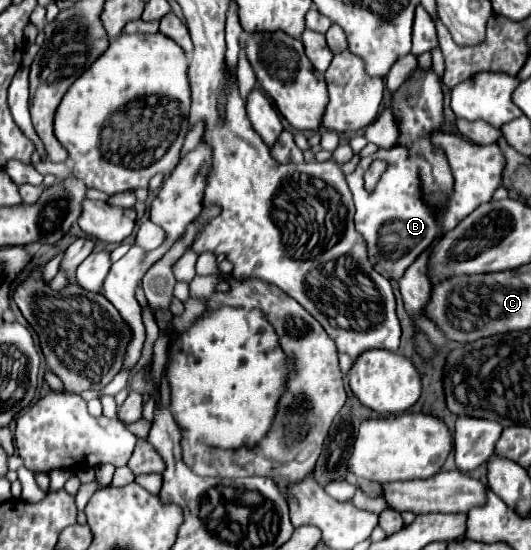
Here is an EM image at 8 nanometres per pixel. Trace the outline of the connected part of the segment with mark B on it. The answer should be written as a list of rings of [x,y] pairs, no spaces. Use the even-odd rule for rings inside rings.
[[[434,130],[430,136],[430,142],[436,148],[442,148],[454,176],[454,190],[446,200],[448,202],[446,206],[434,208],[428,202],[424,202],[424,196],[420,192],[418,168],[412,164],[406,146],[392,146],[388,150],[378,150],[374,156],[362,158],[356,170],[350,176],[346,176],[346,182],[350,186],[350,192],[356,204],[356,216],[354,216],[356,230],[366,240],[368,258],[372,266],[388,280],[400,280],[406,268],[424,250],[428,250],[438,236],[452,230],[478,204],[490,202],[494,190],[502,184],[502,170],[506,166],[506,158],[496,142],[480,146],[470,142],[464,136],[450,134],[444,130]],[[374,160],[384,160],[388,166],[386,166],[386,172],[380,176],[378,184],[374,186],[374,190],[366,192],[364,170],[368,170],[368,166]]]

